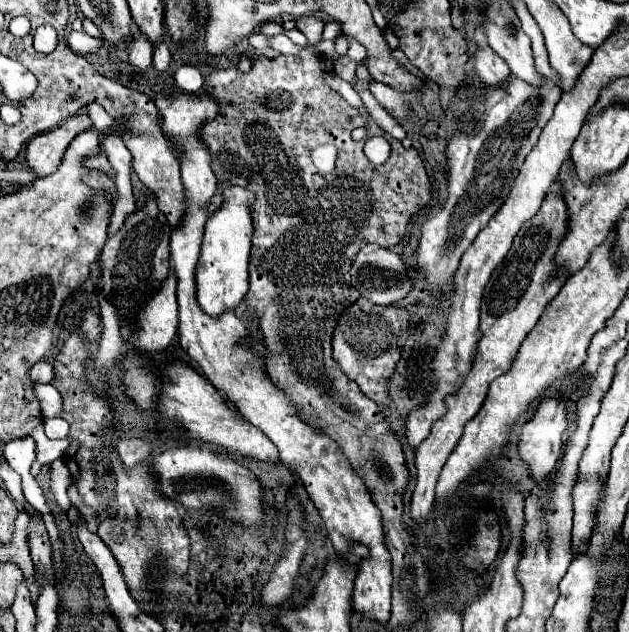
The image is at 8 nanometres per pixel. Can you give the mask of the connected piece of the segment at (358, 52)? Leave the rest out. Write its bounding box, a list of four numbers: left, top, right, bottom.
[340,32,366,60]

